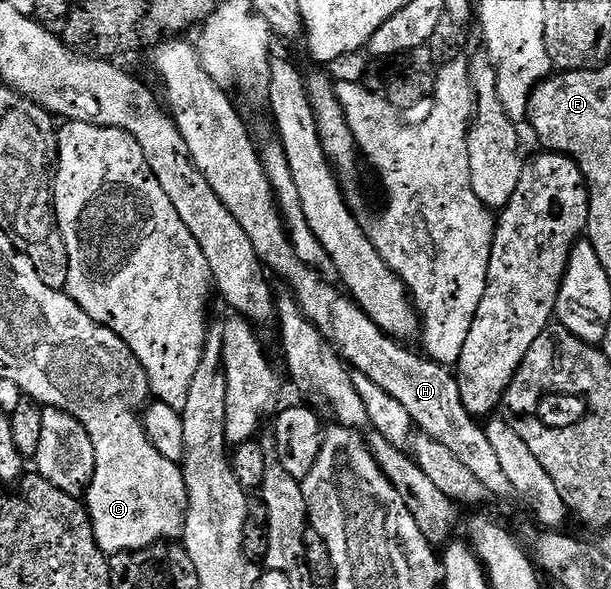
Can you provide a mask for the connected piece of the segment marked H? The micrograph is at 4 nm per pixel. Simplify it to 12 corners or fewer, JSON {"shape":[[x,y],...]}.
{"shape":[[173,38],[156,72],[190,158],[346,365],[481,489],[514,489],[455,375],[294,254],[231,95]]}

